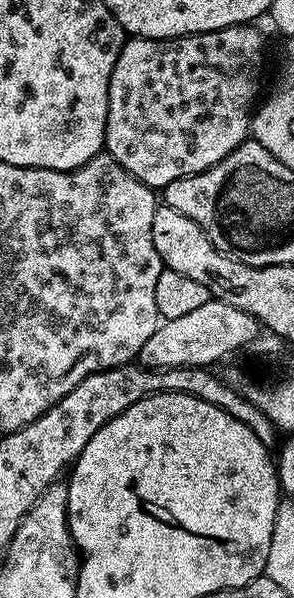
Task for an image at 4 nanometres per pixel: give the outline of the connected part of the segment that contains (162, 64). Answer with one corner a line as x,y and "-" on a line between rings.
238,23
225,29
206,31
196,35
182,35
176,39
128,38
117,57
117,65
113,69
109,81
106,154
112,155
130,175
135,177
137,181
141,181
146,187
162,189
181,177
196,175
213,165
217,165
217,161
229,157
229,153
233,153
233,149
237,149
242,143
248,142
251,135
253,112
256,110
257,100
260,98
259,78
263,75
263,50
267,47
262,33
257,28
258,26
250,23

